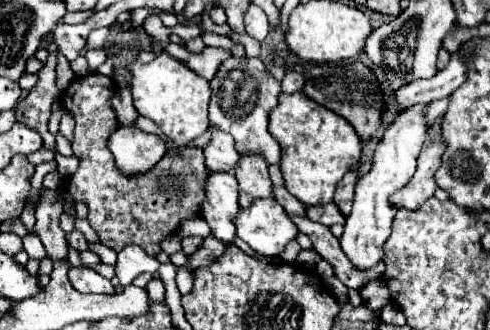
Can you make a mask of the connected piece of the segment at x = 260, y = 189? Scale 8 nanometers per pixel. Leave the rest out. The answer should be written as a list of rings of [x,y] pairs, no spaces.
[[[245,154],[233,168],[239,182],[239,204],[245,208],[255,198],[271,196],[271,180],[267,174],[267,162],[259,154]]]

